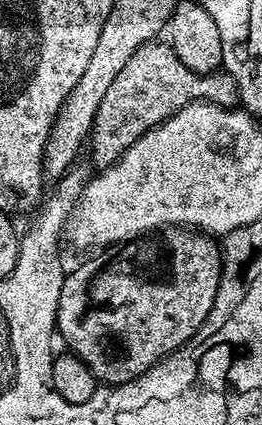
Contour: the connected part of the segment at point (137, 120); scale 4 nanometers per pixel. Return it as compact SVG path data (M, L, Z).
M165 41L144 43L131 61L119 69L119 77L111 81L99 109L95 113L93 130L87 136L87 151L93 154L98 168L110 167L134 141L143 137L152 127L158 127L174 113L183 110L188 103L204 101L217 107L236 108L239 103L237 82L227 73L196 75Z

